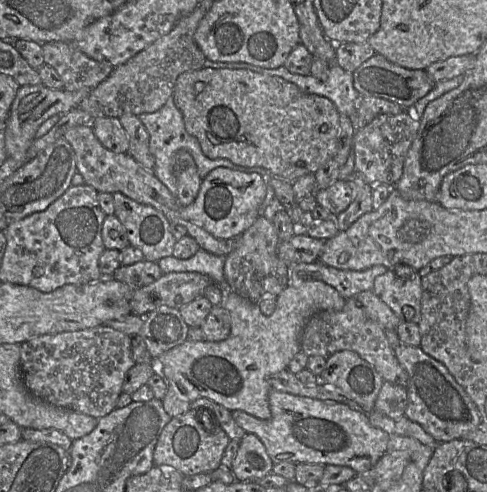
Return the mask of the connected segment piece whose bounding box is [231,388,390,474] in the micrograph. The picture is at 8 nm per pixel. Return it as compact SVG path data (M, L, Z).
M271 389L271 418L259 419L244 411L231 411L235 422L257 436L273 463L338 465L352 468L357 474L372 469L387 452L390 435L374 427L366 413L336 402L323 402Z

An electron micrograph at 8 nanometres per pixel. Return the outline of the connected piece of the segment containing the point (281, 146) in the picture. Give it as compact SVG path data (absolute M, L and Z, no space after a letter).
M204 67L180 74L172 97L183 115L185 129L198 139L204 155L211 159L227 159L239 166L264 168L272 176L292 183L304 175L315 174L338 150L340 113L335 104L324 96L306 93L279 76L242 68Z

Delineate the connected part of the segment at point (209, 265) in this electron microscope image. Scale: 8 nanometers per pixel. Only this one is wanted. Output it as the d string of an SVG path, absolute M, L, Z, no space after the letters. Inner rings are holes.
M200 249L197 253L195 253L192 257L188 259L179 259L173 256L169 256L160 259L159 261L157 261L157 264L159 265L164 274L172 272L198 272L201 274L205 274L212 279L214 284L217 284L220 287L225 287L227 291L227 283L224 274L225 262L226 256L215 255L203 249Z

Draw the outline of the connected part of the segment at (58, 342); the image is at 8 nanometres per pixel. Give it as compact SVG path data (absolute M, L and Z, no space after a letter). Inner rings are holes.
M96 326L74 332L46 334L21 343L21 371L27 390L36 398L57 407L96 419L117 408L117 400L127 372L136 364L132 357L131 337L109 326Z

